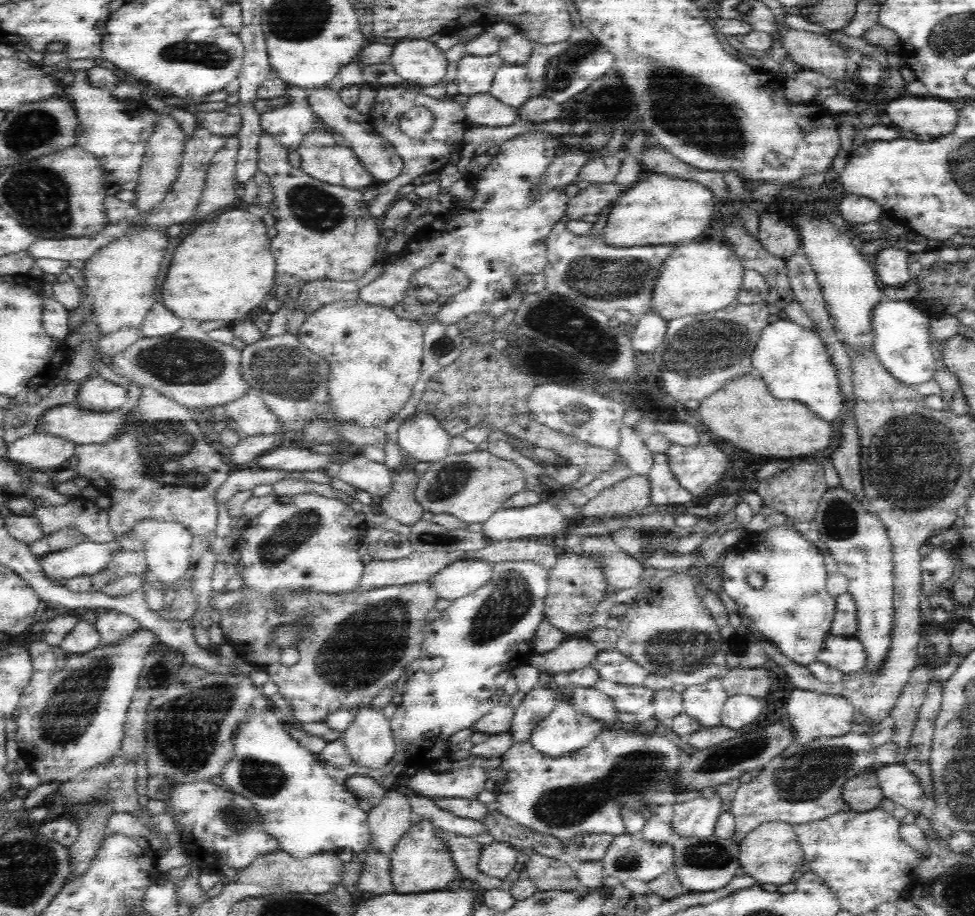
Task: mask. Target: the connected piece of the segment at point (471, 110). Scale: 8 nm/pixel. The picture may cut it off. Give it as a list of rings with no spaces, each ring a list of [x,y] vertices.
[[[490,93],[471,96],[464,109],[469,123],[496,128],[510,126],[512,122],[521,117],[517,109],[502,104]]]

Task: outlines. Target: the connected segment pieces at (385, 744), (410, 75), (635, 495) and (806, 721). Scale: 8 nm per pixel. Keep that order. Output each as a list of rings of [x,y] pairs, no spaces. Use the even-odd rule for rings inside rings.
[[[372,704],[354,710],[352,722],[341,732],[356,766],[381,769],[394,755],[394,735],[389,718]]]
[[[429,39],[399,40],[391,56],[396,74],[413,86],[436,86],[448,72],[446,53]]]
[[[634,475],[618,484],[603,490],[598,496],[589,500],[579,508],[587,521],[592,521],[600,517],[610,516],[627,516],[632,510],[640,510],[651,504],[651,484],[650,479],[646,475]]]
[[[794,690],[788,698],[787,720],[795,732],[795,742],[806,744],[820,737],[844,736],[856,722],[857,708],[840,695],[826,695],[806,690]]]

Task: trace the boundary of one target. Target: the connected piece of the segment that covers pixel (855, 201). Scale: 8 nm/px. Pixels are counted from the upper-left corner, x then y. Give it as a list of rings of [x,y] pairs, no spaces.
[[[844,193],[840,202],[842,218],[849,227],[868,222],[878,222],[883,216],[878,204],[866,196]]]

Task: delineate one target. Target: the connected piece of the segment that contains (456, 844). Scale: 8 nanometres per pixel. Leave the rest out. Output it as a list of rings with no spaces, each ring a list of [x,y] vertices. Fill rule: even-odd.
[[[441,829],[437,830],[437,834],[450,847],[454,864],[461,872],[463,879],[468,878],[475,887],[481,890],[498,889],[510,892],[513,882],[509,882],[506,878],[488,876],[479,870],[479,862],[484,846],[482,843],[479,843],[472,837],[458,836]]]

